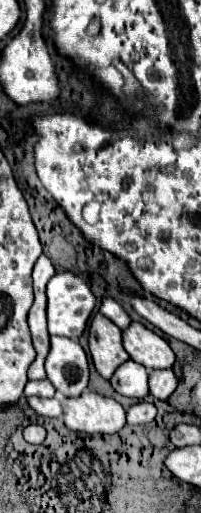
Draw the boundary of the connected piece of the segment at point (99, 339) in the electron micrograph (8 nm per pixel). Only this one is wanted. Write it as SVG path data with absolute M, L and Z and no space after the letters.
M97 313L91 321L89 349L91 349L93 365L103 379L111 379L117 367L129 361L129 355L123 349L121 329L101 313Z

